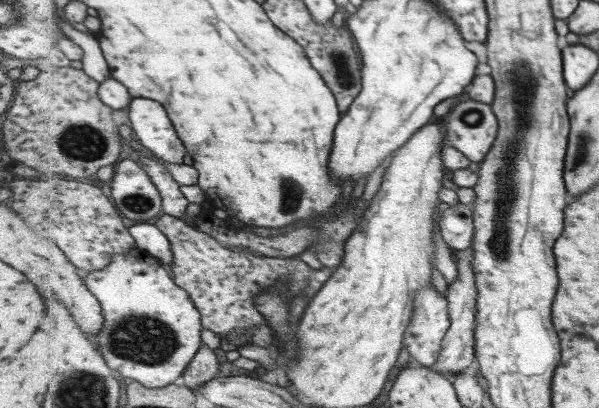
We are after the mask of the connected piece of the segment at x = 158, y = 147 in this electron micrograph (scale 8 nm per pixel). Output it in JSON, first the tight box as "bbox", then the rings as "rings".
{"bbox":[129,98,187,164],"rings":[[[133,98],[129,107],[131,128],[140,140],[141,144],[149,149],[152,154],[162,161],[179,164],[183,163],[183,157],[187,154],[184,141],[179,139],[176,127],[172,119],[169,118],[168,109],[160,102],[153,98]]]}

